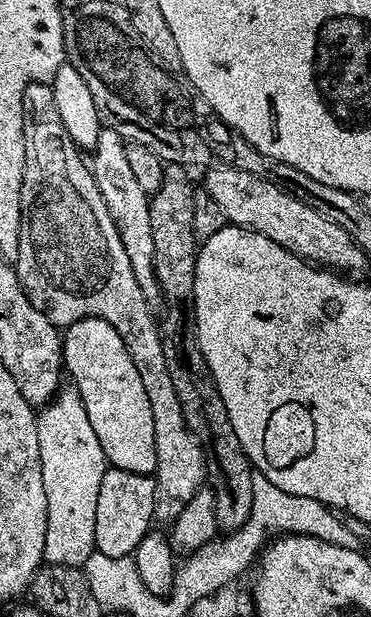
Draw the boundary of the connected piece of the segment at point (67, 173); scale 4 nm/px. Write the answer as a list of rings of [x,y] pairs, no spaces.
[[[46,82],[27,84],[22,101],[24,178],[16,257],[18,280],[32,306],[58,329],[65,330],[84,318],[100,318],[116,326],[116,334],[124,338],[152,406],[152,430],[156,434],[156,466],[152,475],[158,485],[154,519],[159,525],[166,524],[162,526],[173,525],[184,506],[192,502],[192,494],[207,483],[206,451],[188,422],[184,422],[180,398],[176,398],[164,363],[159,321],[132,274],[128,250],[124,250],[116,221],[108,214],[91,165],[82,161],[83,153],[64,130],[53,87]]]

